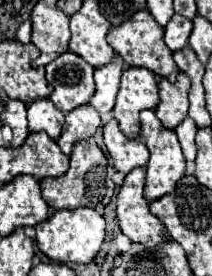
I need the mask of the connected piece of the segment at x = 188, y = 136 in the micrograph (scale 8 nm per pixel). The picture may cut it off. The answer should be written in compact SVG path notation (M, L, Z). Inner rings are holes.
M186 117L174 131L180 139L180 145L182 145L182 151L184 151L184 157L186 157L186 163L188 163L188 173L194 169L194 159L196 159L196 143L194 143L194 135L196 135L196 125L194 121L190 121L190 117Z

